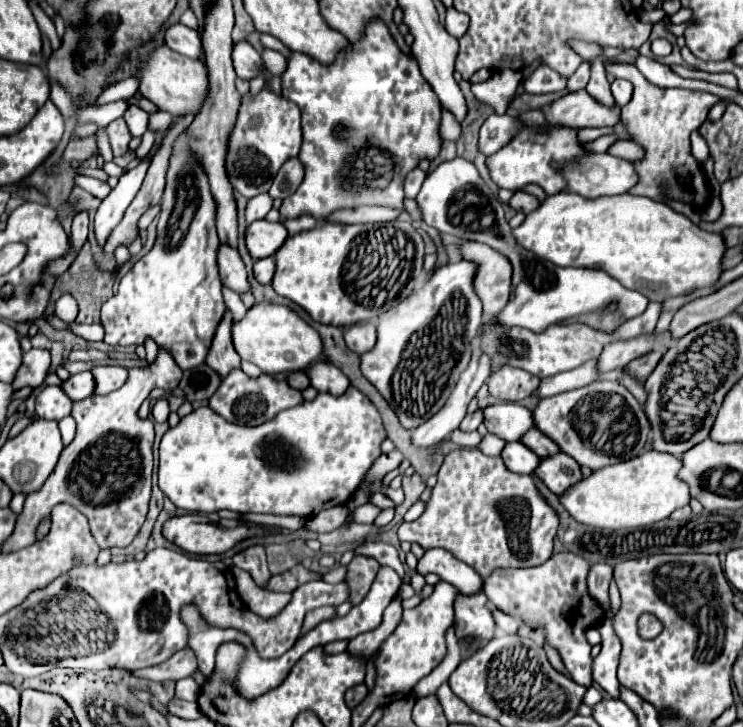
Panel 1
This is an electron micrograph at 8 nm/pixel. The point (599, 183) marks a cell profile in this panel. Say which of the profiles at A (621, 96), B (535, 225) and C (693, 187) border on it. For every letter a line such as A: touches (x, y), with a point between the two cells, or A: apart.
A: apart
B: touches (597, 197)
C: touches (638, 176)

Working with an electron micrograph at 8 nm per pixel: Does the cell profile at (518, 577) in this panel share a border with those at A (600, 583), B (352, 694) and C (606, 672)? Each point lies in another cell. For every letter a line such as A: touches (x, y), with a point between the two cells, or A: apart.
A: touches (591, 593)
B: apart
C: touches (590, 671)

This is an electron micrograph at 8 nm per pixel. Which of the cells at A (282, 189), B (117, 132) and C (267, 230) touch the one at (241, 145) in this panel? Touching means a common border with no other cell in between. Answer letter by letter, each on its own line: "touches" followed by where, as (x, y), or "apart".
A: touches (278, 170)
B: apart
C: apart

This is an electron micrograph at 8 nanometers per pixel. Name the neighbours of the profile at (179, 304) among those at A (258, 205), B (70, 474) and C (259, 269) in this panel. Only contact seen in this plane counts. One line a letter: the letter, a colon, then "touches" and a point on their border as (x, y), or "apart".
A: apart
B: touches (172, 359)
C: apart

